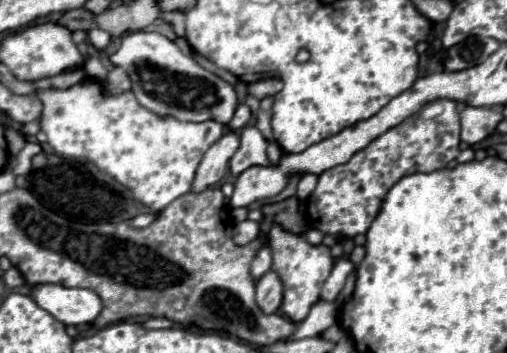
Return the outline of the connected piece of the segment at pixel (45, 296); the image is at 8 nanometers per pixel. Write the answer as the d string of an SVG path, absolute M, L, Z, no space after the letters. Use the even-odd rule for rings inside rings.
M40 284L32 288L32 298L40 308L50 312L66 326L92 324L102 312L102 300L86 288L64 288L56 284Z

